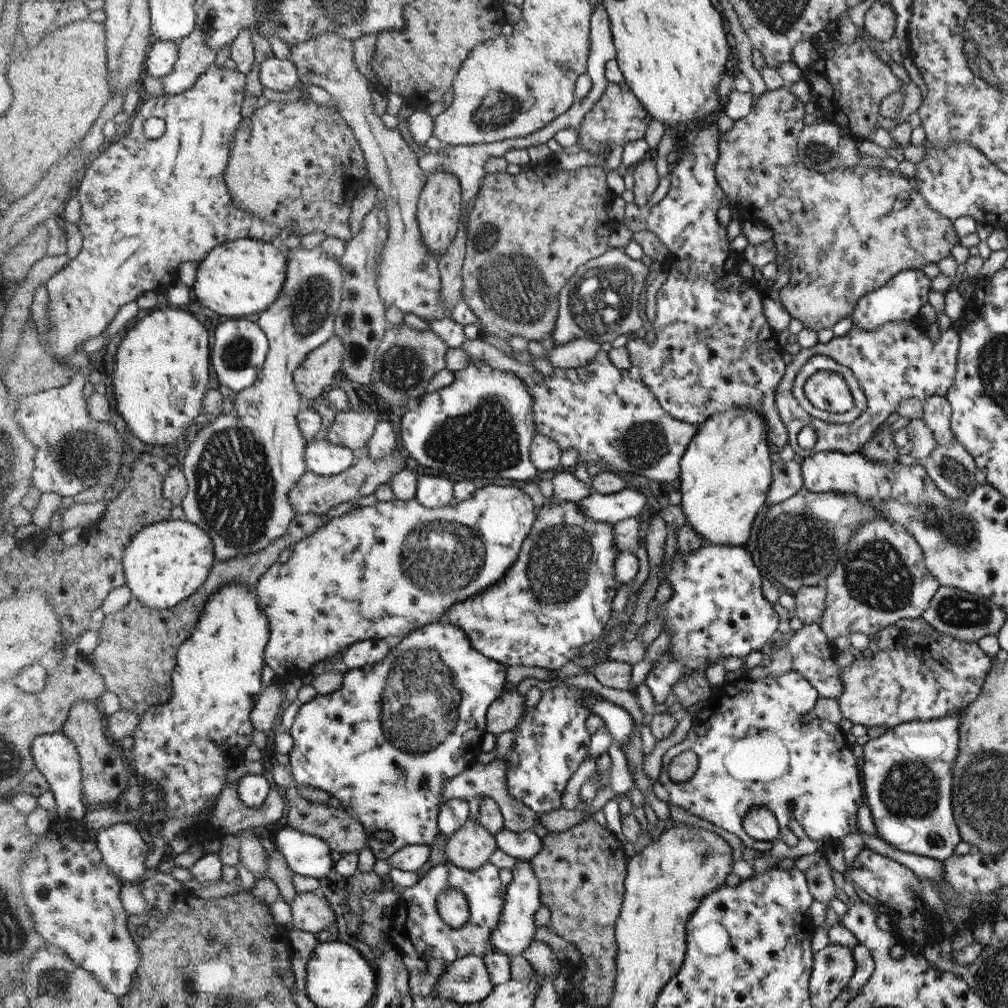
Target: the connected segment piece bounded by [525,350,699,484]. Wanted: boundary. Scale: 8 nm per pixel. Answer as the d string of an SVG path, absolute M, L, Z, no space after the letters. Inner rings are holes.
M606 351L598 352L595 360L577 369L555 368L554 373L544 377L542 383L531 380L525 383L533 398L533 421L536 430L559 443L563 452L576 448L580 456L579 465L601 464L608 466L614 473L631 476L643 476L658 483L671 483L681 476L680 458L687 452L688 444L696 436L699 426L688 422L676 422L665 411L659 399L651 393L642 380L632 380L628 368L616 368Z

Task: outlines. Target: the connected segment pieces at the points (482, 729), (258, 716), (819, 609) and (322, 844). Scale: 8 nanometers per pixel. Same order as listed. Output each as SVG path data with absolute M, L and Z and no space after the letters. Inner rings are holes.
M438 621L436 623L428 623L427 625L420 626L420 628L416 628L416 630L412 630L412 632L405 635L404 639L402 639L400 643L391 648L391 652L388 653L388 656L382 662L380 662L379 665L367 666L367 668L364 669L349 669L343 674L343 685L339 688L338 691L331 692L327 695L321 695L320 693L317 693L317 695L311 701L304 703L299 707L299 710L294 718L292 728L290 728L290 731L288 732L293 739L292 750L287 754L289 756L288 767L292 773L292 778L295 780L295 782L300 784L300 786L313 786L314 788L318 788L318 790L329 792L329 794L331 794L332 797L334 796L334 798L338 798L344 807L343 810L347 811L347 813L352 815L354 818L359 819L359 821L363 823L363 826L366 827L366 833L370 835L370 840L368 840L368 847L375 854L377 859L389 860L397 850L403 849L406 846L420 844L430 845L435 840L436 835L439 834L438 816L439 809L442 805L444 785L457 774L462 773L463 770L466 770L470 768L471 765L474 765L477 762L477 757L479 754L483 752L483 739L488 734L486 723L487 712L488 709L491 708L491 705L503 696L503 692L505 690L504 683L507 683L506 669L507 666L503 663L496 662L496 659L488 658L486 655L480 654L480 651L475 649L475 647L472 645L472 642L470 641L470 638L467 637L466 630L463 630L460 626L456 626L455 623L447 622L444 624L442 621ZM376 830L386 830L386 832L390 832L394 840L392 840L392 842L380 842L380 840L374 840L374 838L371 838L371 834L374 834Z
M271 684L264 688L258 696L258 702L252 710L252 723L256 730L263 733L270 733L274 719L278 716L279 705L284 700L282 690Z
M801 587L794 596L796 601L794 616L800 618L804 625L820 624L825 611L826 590L824 587Z
M286 826L275 836L278 851L286 859L294 874L312 876L324 881L332 867L332 852L326 839Z

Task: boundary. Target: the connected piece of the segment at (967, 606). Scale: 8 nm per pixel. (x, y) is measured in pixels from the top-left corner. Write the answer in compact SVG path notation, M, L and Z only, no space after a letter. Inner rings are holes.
M943 585L932 598L928 608L924 610L922 617L924 622L942 634L955 635L958 639L976 643L985 636L997 635L1007 619L1003 608L994 604L990 599Z

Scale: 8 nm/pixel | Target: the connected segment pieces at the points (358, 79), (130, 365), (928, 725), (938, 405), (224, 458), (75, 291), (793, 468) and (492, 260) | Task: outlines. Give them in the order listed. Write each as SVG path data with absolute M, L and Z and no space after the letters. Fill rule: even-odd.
M320 34L316 40L300 42L292 47L291 61L296 65L299 80L306 86L314 84L324 88L332 98L345 123L352 129L366 161L369 181L383 190L386 197L386 214L389 220L389 235L382 246L377 271L377 283L385 310L389 306L399 308L403 313L412 312L421 319L442 320L450 316L443 304L440 255L428 251L423 242L417 215L417 201L426 184L426 174L417 163L418 155L404 141L397 129L384 125L374 113L371 86L355 63L353 42L340 38L338 34Z
M161 305L157 307L152 313L148 314L141 320L134 321L127 330L123 333L124 339L119 345L118 352L116 355L116 369L113 374L113 384L114 393L117 400L117 410L122 418L127 422L127 425L133 432L133 434L141 439L144 443L148 445L175 445L178 440L184 439L188 428L194 424L194 422L202 422L200 416L204 417L205 410L205 398L210 389L210 380L212 380L212 364L213 364L213 353L210 350L210 332L208 328L204 325L203 320L198 320L193 312L186 312L183 309L178 309L177 307L167 307L166 305Z
M965 709L934 720L903 722L863 745L865 804L870 809L880 838L896 850L944 861L954 854L954 847L962 841L954 818L951 794L954 792L955 762L959 756L959 727Z
M931 396L923 401L924 414L922 420L927 424L928 428L934 433L934 438L938 445L952 445L957 440L951 429L951 406L945 396Z
M299 245L298 248L286 252L287 258L287 278L283 286L282 292L279 294L278 300L268 307L265 311L259 313L257 322L266 332L267 338L270 342L270 350L267 354L266 362L258 374L258 380L248 389L241 390L235 395L233 404L229 406L229 414L220 416L217 419L205 421L202 429L197 435L195 441L191 443L188 454L185 458L183 470L187 475L188 482L190 482L190 493L183 502L182 506L185 510L184 517L187 521L200 524L204 530L208 530L212 534L212 538L216 540L215 549L217 558L222 561L234 557L240 557L247 554L259 552L259 550L266 549L272 542L276 542L280 537L287 534L291 528L292 522L297 517L296 508L292 505L291 490L298 484L300 478L308 472L306 462L306 440L303 437L303 431L298 425L298 396L297 388L294 388L294 372L303 364L307 358L307 354L323 345L335 335L335 318L339 314L339 308L342 304L342 290L343 290L343 271L340 261L334 258L328 258L326 252L320 246L307 250Z
M212 65L211 69L203 74L196 86L188 92L179 94L173 97L171 94L162 96L150 96L146 102L140 107L140 111L135 114L135 120L132 123L132 128L125 137L122 137L118 142L111 145L107 152L102 153L87 170L81 185L78 187L78 197L83 204L83 216L78 224L81 232L84 234L83 249L80 254L69 263L69 266L62 269L58 274L55 274L47 287L51 292L51 334L47 340L46 348L48 352L54 355L55 358L60 358L62 362L72 355L81 352L80 344L84 344L85 340L96 338L100 334L106 332L106 328L112 324L112 320L116 318L116 314L130 302L136 302L144 292L148 290L156 290L158 283L169 282L169 274L178 272L178 268L184 262L196 261L201 262L212 254L217 246L223 245L228 241L235 241L236 239L252 238L259 239L262 242L271 242L272 238L280 231L280 227L266 222L258 215L250 214L244 209L236 206L236 202L231 195L230 188L225 183L224 171L228 166L228 161L232 155L232 144L235 139L236 129L242 124L242 107L243 100L246 97L246 75L238 70L230 71L224 69L223 66ZM150 118L162 118L167 122L167 131L162 138L153 139L146 134L146 120Z
M794 460L773 462L772 487L768 494L768 502L775 505L795 497L803 489L803 474L801 464Z
M534 166L534 168L528 167L520 174L512 175L506 171L499 171L494 174L485 174L481 181L481 187L473 200L472 210L469 212L469 219L467 220L467 241L466 241L466 258L462 263L462 276L463 276L463 289L462 296L464 302L470 306L470 310L476 314L479 323L483 330L481 335L486 338L487 334L494 334L502 340L507 340L509 336L522 336L527 341L530 340L542 340L547 336L551 336L551 333L555 329L555 325L558 324L559 314L559 294L563 290L563 286L571 280L571 277L576 274L579 266L586 265L588 261L602 257L605 253L608 253L608 238L614 230L604 230L604 208L606 204L613 200L612 196L608 194L608 186L606 186L606 174L602 172L601 167L596 166L584 166L574 171L561 169L558 167L550 168L550 166ZM490 230L494 232L496 230L496 240L492 242L490 246Z

